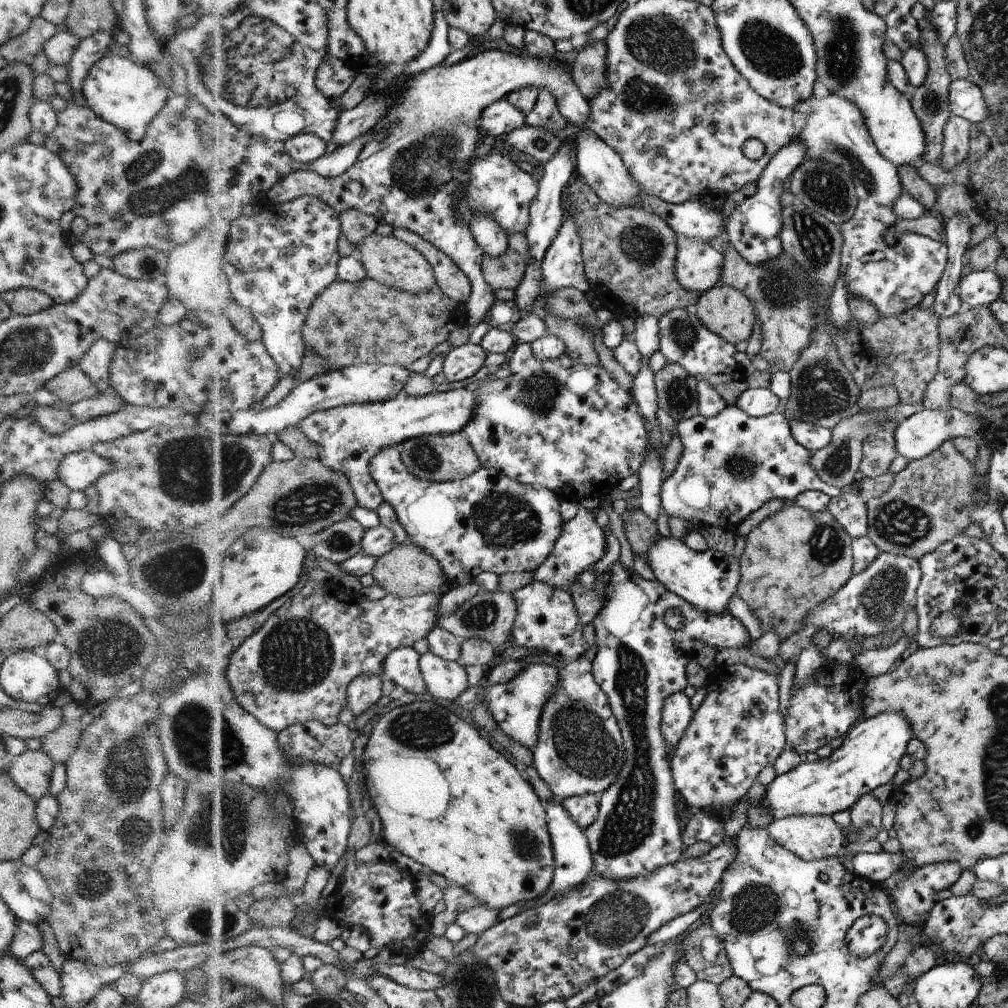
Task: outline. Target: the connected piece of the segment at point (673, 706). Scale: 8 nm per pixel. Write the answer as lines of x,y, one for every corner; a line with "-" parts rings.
680,692
666,696
662,706
662,716
660,732
663,732
664,740
667,740
672,748
676,748
695,716
694,708
690,706
690,698

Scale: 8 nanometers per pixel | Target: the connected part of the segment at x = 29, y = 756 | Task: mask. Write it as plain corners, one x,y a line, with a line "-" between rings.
42,750
24,751
9,760
10,778
22,792
39,801
50,788
54,763

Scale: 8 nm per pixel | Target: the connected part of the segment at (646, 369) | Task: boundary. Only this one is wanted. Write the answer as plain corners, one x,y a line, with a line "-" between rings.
642,358
642,368
634,377
634,390
632,396
637,405
640,405
640,412
646,422
657,419
657,392
654,384
654,375
650,368
650,358

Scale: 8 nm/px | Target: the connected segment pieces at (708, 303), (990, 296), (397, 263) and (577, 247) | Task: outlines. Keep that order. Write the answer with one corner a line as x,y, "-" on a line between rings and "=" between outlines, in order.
718,284
704,291
695,307
700,320
719,337
734,345
750,340
756,323
754,302
739,289
=
994,268
985,271
966,272
958,284
958,296
966,307
989,306
1000,301
1002,277
=
375,233
368,236
362,244
358,244
356,250
357,256
363,261
369,272
369,277
388,284
392,288
400,288
400,290
406,290
412,294
422,294
422,292
428,293
439,286
436,271
431,261
401,238
=
563,210
563,214
560,232
542,259
544,292
550,294
564,287
574,287
586,294
591,285
585,275
578,226
568,210

